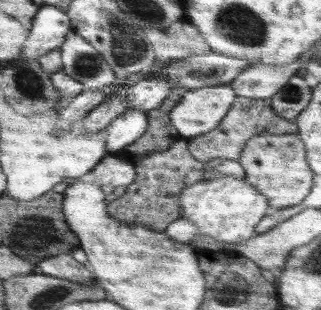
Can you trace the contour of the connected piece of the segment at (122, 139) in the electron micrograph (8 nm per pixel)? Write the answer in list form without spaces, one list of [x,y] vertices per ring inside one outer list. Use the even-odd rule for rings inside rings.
[[[127,110],[107,126],[106,155],[117,155],[135,143],[147,129],[147,112]]]

